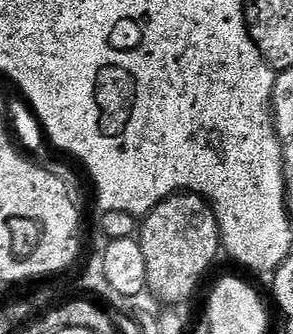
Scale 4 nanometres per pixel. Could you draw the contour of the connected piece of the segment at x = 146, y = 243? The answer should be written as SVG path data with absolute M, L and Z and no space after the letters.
M181 192L165 198L162 204L155 206L150 213L143 215L142 225L138 230L138 241L142 248L142 256L146 256L146 280L148 290L156 293L164 304L180 304L184 302L200 286L200 281L208 274L208 269L222 254L220 226L216 223L216 214L211 206L198 194Z

